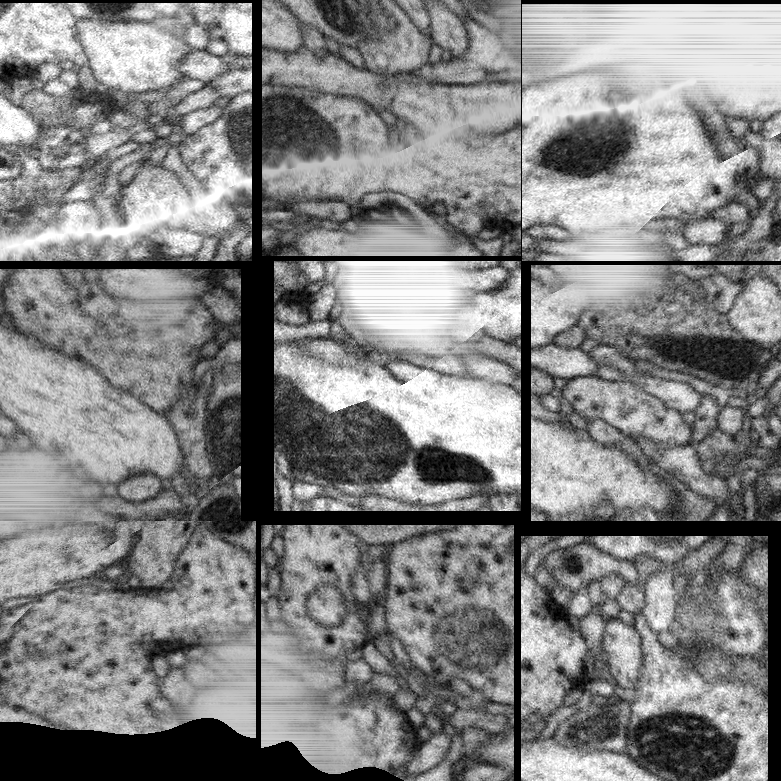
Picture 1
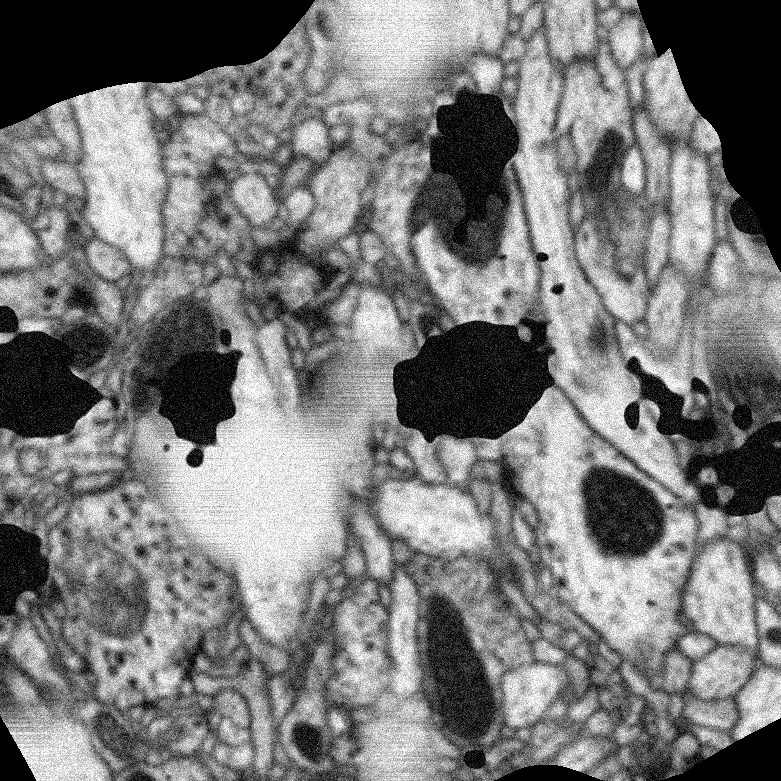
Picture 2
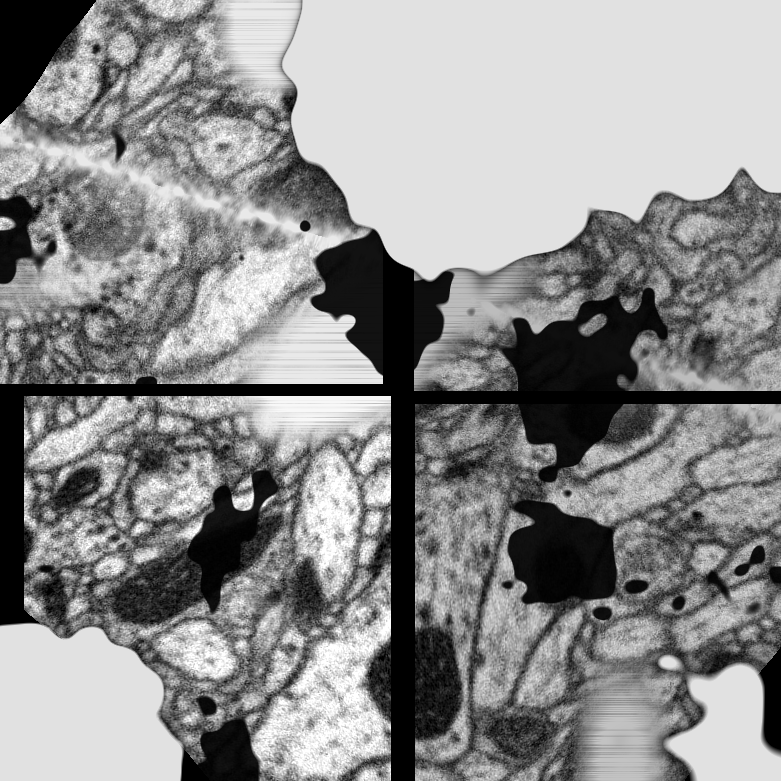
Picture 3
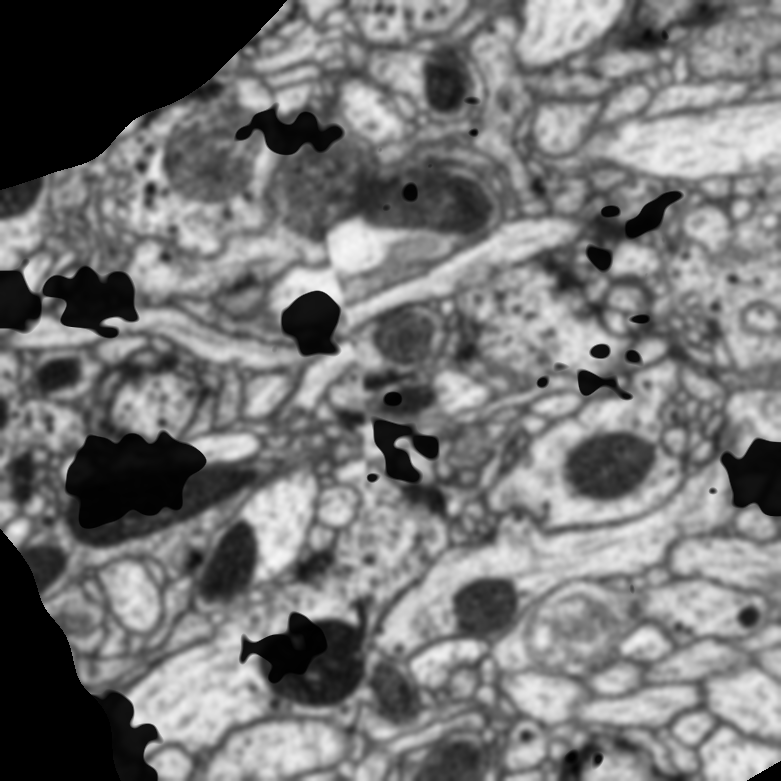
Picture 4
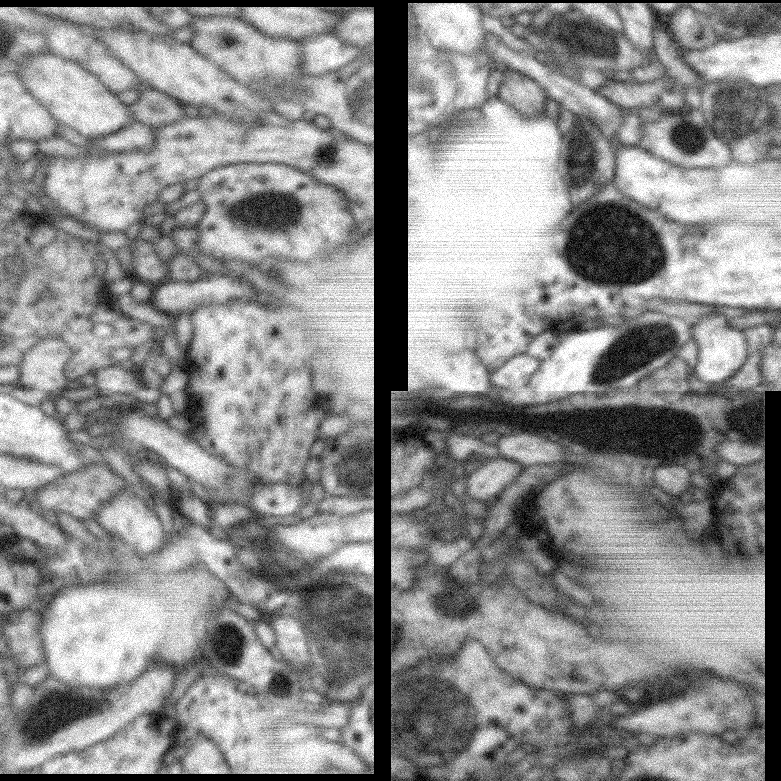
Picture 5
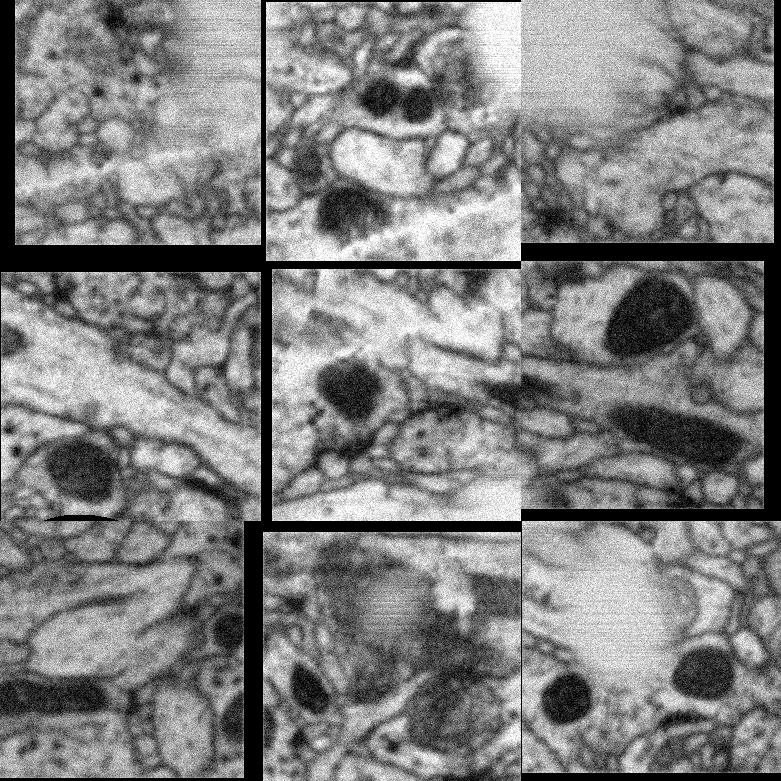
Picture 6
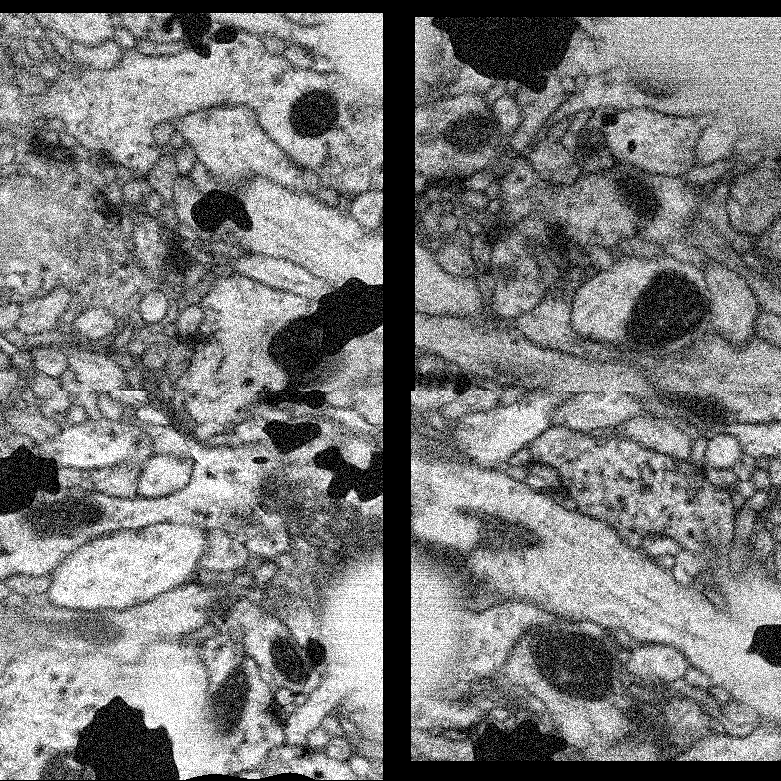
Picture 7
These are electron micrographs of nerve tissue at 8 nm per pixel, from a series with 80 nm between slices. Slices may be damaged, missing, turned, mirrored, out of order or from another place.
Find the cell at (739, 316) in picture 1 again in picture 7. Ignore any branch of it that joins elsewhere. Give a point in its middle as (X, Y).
(734, 309)

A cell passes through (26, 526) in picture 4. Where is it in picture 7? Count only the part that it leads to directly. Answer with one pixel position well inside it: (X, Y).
(768, 440)

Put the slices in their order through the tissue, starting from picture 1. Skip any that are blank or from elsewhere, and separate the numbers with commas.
1, 2, 3, 4, 5, 6, 7

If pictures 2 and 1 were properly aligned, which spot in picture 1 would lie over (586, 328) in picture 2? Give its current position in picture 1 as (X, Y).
(415, 96)

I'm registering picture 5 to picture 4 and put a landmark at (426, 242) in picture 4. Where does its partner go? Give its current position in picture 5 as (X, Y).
(296, 536)

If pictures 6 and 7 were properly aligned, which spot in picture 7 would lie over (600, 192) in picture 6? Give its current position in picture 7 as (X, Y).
(97, 123)

